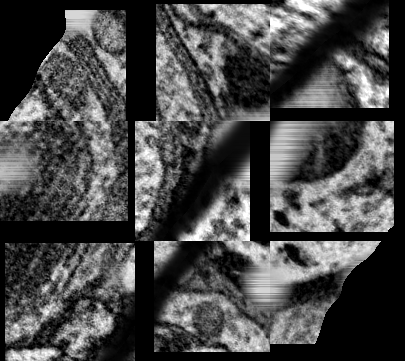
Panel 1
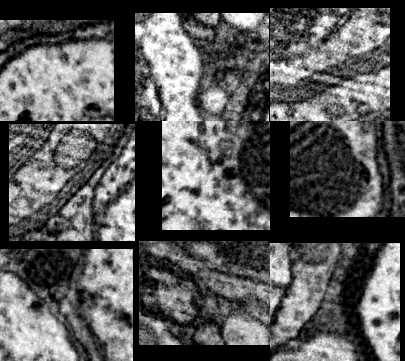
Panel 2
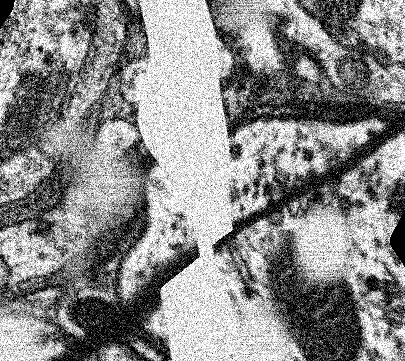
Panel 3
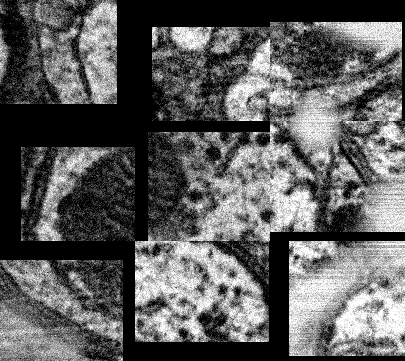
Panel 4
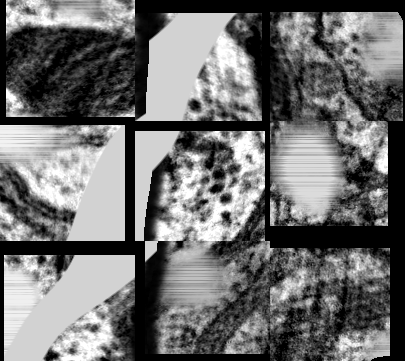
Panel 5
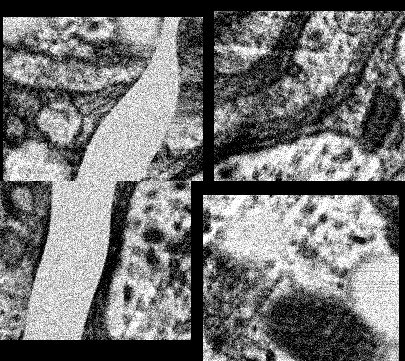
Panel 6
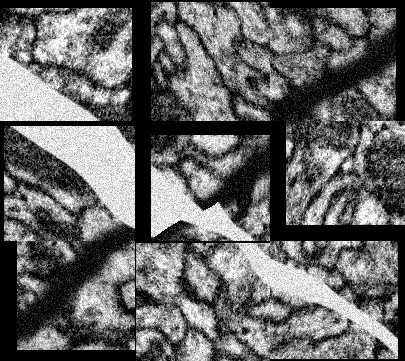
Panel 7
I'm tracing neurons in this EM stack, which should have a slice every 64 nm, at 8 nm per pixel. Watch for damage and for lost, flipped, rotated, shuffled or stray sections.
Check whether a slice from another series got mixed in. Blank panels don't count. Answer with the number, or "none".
7

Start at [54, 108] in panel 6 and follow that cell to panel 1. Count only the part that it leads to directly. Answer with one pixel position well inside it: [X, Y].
[160, 255]

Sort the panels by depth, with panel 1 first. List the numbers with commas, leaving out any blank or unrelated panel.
1, 2, 4, 5, 3, 6

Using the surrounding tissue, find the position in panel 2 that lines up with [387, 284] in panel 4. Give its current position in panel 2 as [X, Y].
[34, 312]

